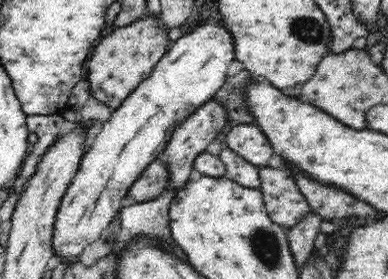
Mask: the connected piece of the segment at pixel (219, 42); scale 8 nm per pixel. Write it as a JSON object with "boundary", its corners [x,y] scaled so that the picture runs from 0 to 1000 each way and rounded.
{"boundary":[[[557,65],[505,86],[485,122],[443,151],[381,280],[250,459],[258,480],[242,495],[235,534],[219,545],[206,609],[170,677],[147,753],[131,860],[139,914],[175,932],[180,918],[206,914],[227,875],[258,853],[258,832],[312,749],[314,710],[340,656],[389,581],[415,566],[443,480],[485,412],[552,351],[603,219],[601,125]]]}

